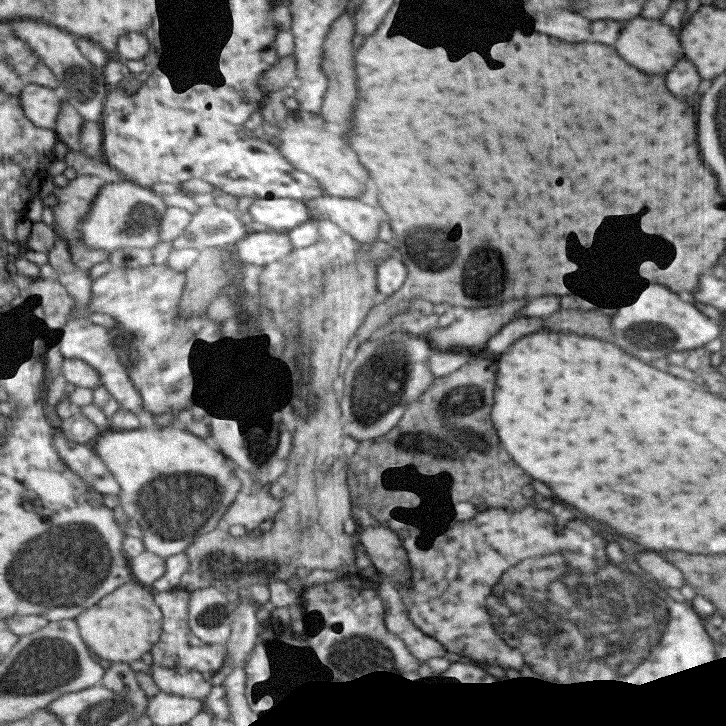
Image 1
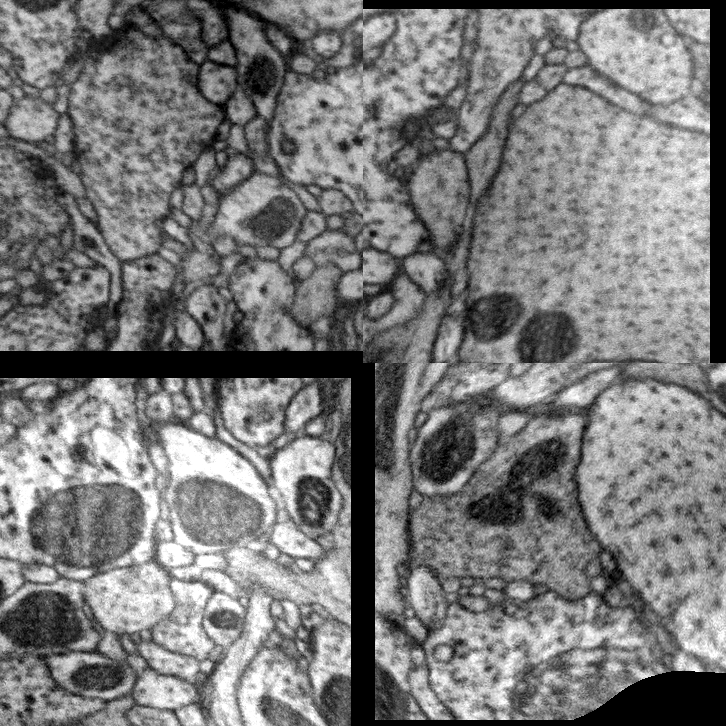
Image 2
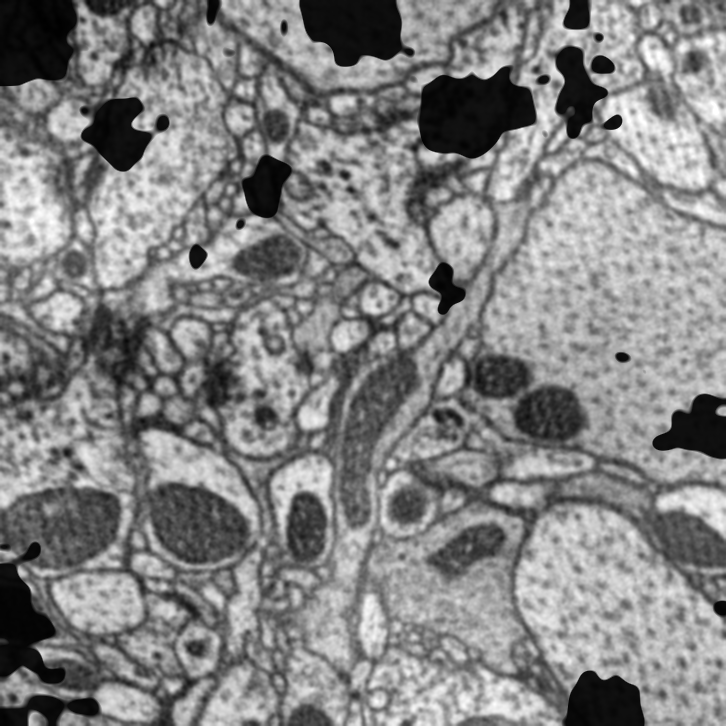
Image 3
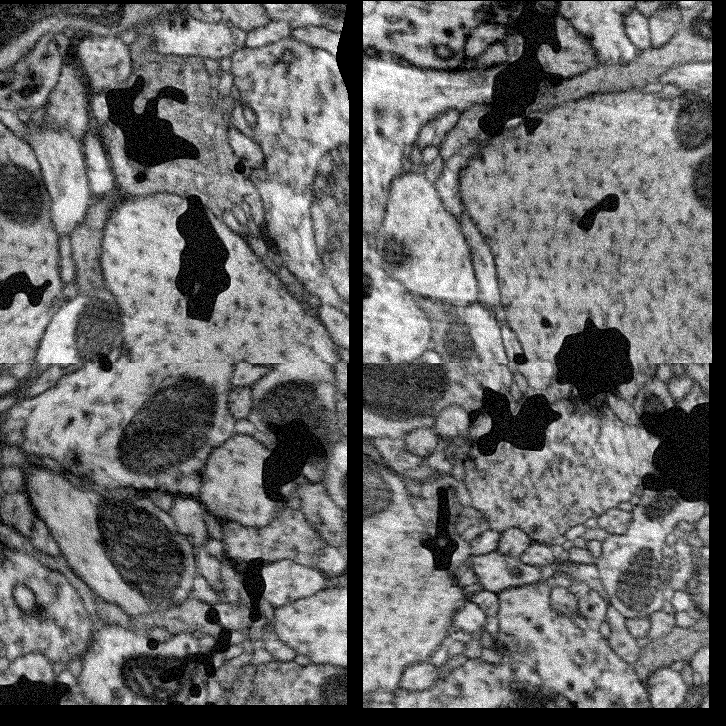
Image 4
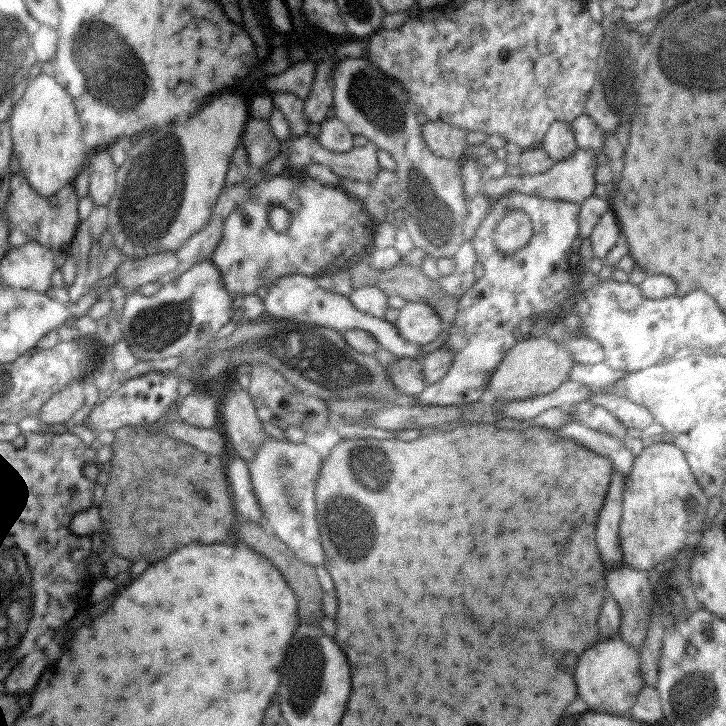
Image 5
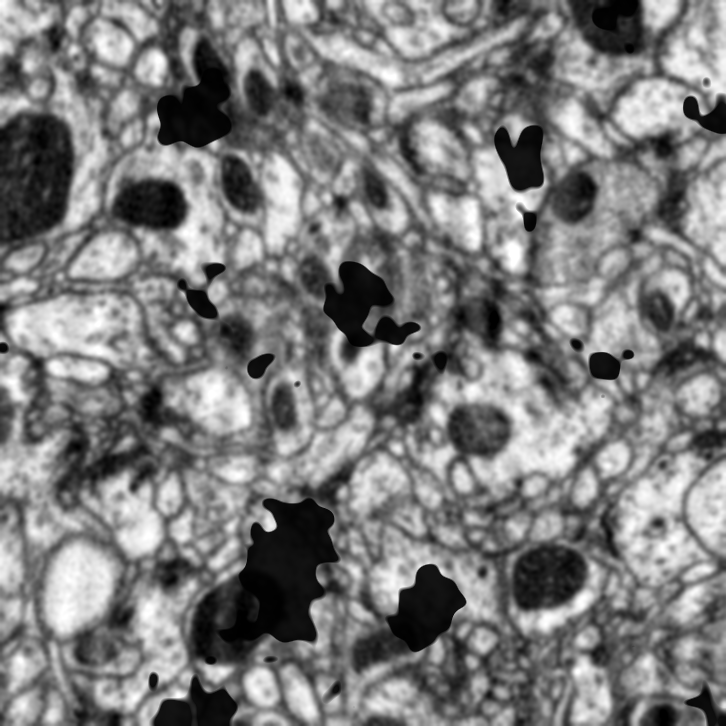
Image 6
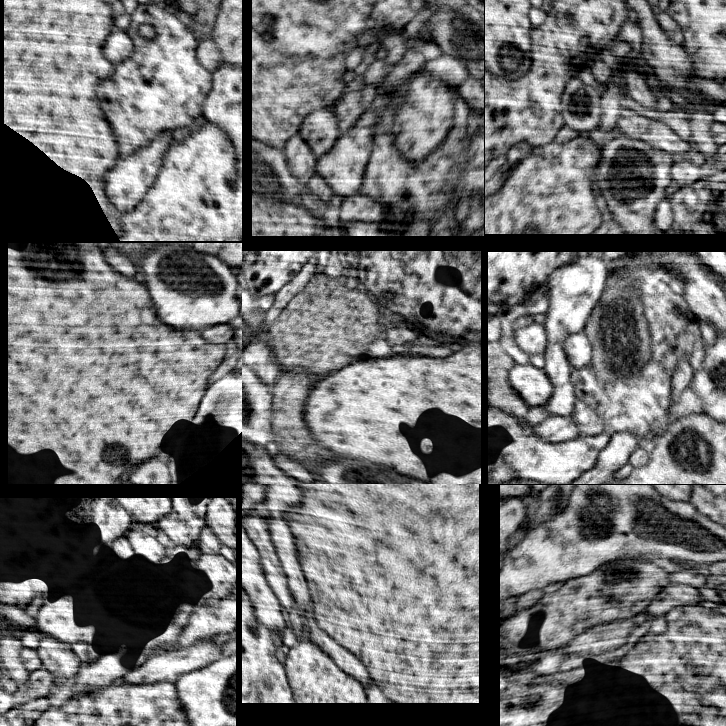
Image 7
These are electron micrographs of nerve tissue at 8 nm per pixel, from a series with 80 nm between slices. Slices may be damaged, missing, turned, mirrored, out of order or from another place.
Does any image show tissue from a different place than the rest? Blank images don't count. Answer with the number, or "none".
6

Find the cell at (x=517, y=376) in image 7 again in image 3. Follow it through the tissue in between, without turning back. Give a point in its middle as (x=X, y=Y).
(x=376, y=299)

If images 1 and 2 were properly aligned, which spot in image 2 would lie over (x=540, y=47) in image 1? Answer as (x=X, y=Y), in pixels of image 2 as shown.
(x=679, y=140)

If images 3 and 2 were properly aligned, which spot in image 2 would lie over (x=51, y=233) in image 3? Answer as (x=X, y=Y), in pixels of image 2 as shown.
(x=54, y=218)

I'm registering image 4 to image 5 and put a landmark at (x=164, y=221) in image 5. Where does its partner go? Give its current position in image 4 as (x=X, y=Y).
(x=134, y=573)

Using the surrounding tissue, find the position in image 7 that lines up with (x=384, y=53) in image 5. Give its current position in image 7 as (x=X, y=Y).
(x=592, y=153)

